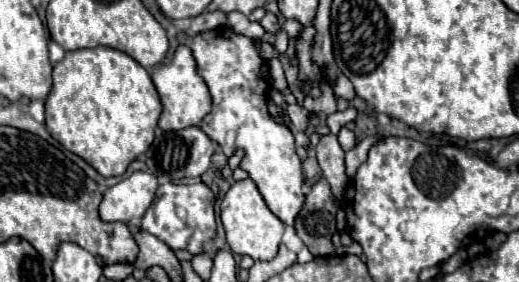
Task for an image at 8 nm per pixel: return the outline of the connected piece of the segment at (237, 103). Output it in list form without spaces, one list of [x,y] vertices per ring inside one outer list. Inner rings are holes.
[[[217,27],[213,31],[195,35],[191,39],[191,51],[195,55],[195,61],[199,61],[197,73],[207,83],[213,97],[213,109],[203,117],[199,127],[209,135],[209,139],[219,143],[227,157],[231,157],[237,149],[243,149],[245,155],[239,167],[247,171],[255,181],[267,207],[283,223],[293,225],[305,201],[305,195],[301,193],[301,159],[295,151],[295,139],[289,127],[277,123],[269,115],[267,97],[273,81],[267,61],[259,55],[259,43],[235,33],[231,27]],[[231,129],[235,133],[233,137]]]

